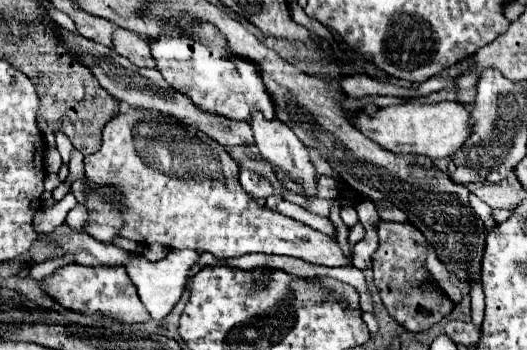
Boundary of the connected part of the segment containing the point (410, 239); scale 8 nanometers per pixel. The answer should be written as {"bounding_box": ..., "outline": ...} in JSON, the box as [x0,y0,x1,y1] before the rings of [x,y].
{"bounding_box":[372,222,452,332],"outline":[[[380,222],[378,224],[380,246],[372,254],[374,266],[374,284],[380,290],[382,302],[386,310],[410,332],[422,332],[440,322],[452,308],[452,300],[434,284],[430,272],[424,266],[426,260],[426,238],[412,224],[396,224],[396,222]]]}

